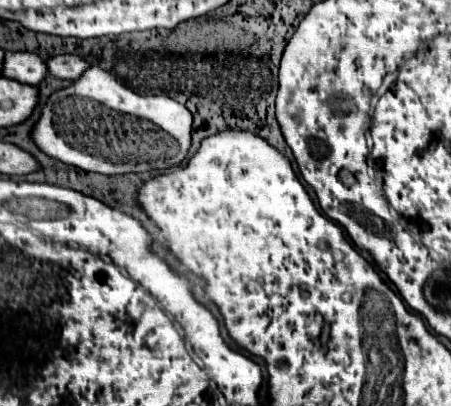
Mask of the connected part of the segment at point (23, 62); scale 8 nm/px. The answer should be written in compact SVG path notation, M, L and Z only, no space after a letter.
M6 52L4 76L38 86L48 76L46 60L34 52Z

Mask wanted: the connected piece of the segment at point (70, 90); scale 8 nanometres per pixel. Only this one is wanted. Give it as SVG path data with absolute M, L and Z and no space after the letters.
M92 66L72 86L62 88L50 96L42 108L40 122L34 128L34 142L48 156L98 174L128 174L128 172L154 172L180 166L192 146L192 122L194 116L186 106L168 96L140 96L122 86L110 72Z

